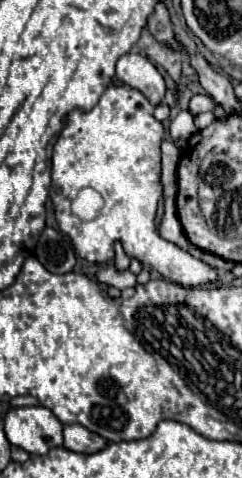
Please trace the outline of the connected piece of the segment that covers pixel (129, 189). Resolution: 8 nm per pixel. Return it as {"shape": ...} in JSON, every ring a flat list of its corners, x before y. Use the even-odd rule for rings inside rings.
{"shape":[[111,84,97,106,89,112,73,110,65,116,65,128,59,134,59,140,53,146,53,166,51,166,51,190,49,196,55,206,55,218,59,230,71,238,71,244,77,252,77,256,89,260,89,262,109,262,115,258,113,242,121,240,123,250,129,258,139,260,143,266,157,270,161,276,165,276,171,282,177,282,181,286,201,286,207,282,215,282,217,272,215,268,207,266,205,262,189,256,189,252,177,248,175,244,163,240,155,228,155,212,157,204,163,196,161,188,161,150,159,144,163,140,165,128,163,122,155,120,153,106,149,100,135,88,129,88,125,84],[91,186,105,198,105,208,101,210,101,216,91,222,81,222,71,214,71,200,75,194,83,188]]}

